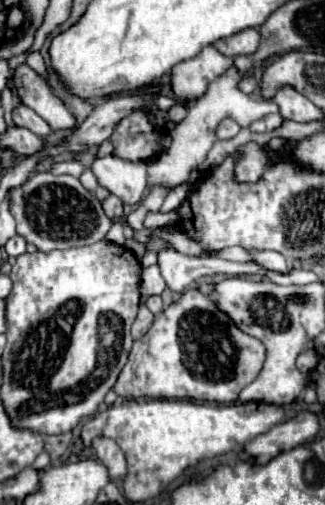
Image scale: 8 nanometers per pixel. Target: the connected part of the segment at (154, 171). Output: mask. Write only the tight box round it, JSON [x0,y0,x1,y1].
[148,67,278,189]

